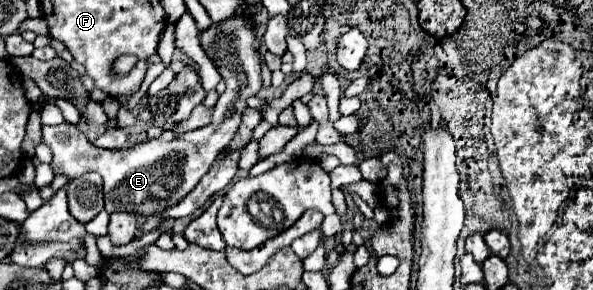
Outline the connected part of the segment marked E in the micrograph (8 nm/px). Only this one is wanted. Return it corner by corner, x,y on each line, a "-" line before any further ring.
229,20
229,24
213,24
199,34
201,46
207,56
219,66
219,72
227,84
227,90
215,104
213,122
197,132
177,136
165,130
159,138
149,138
143,144
123,150
105,150
87,142
87,138
75,126
43,126
43,142
53,150
51,168
55,174
77,178
85,172
99,172
105,184
105,210
107,212
133,212
141,216
153,216
171,208
185,198
197,182
207,174
213,160
225,150
229,140
239,128
245,100
261,88
261,54
253,50
255,32
249,32
241,20

